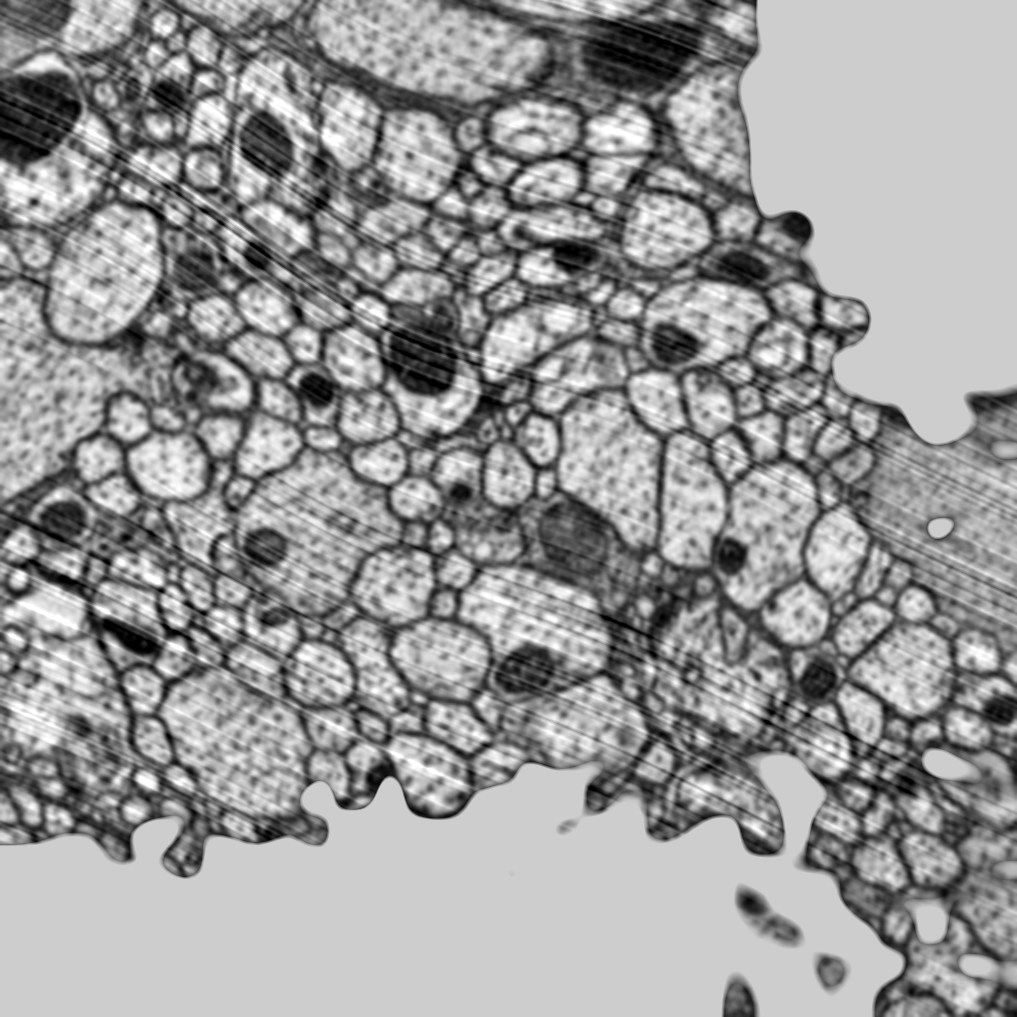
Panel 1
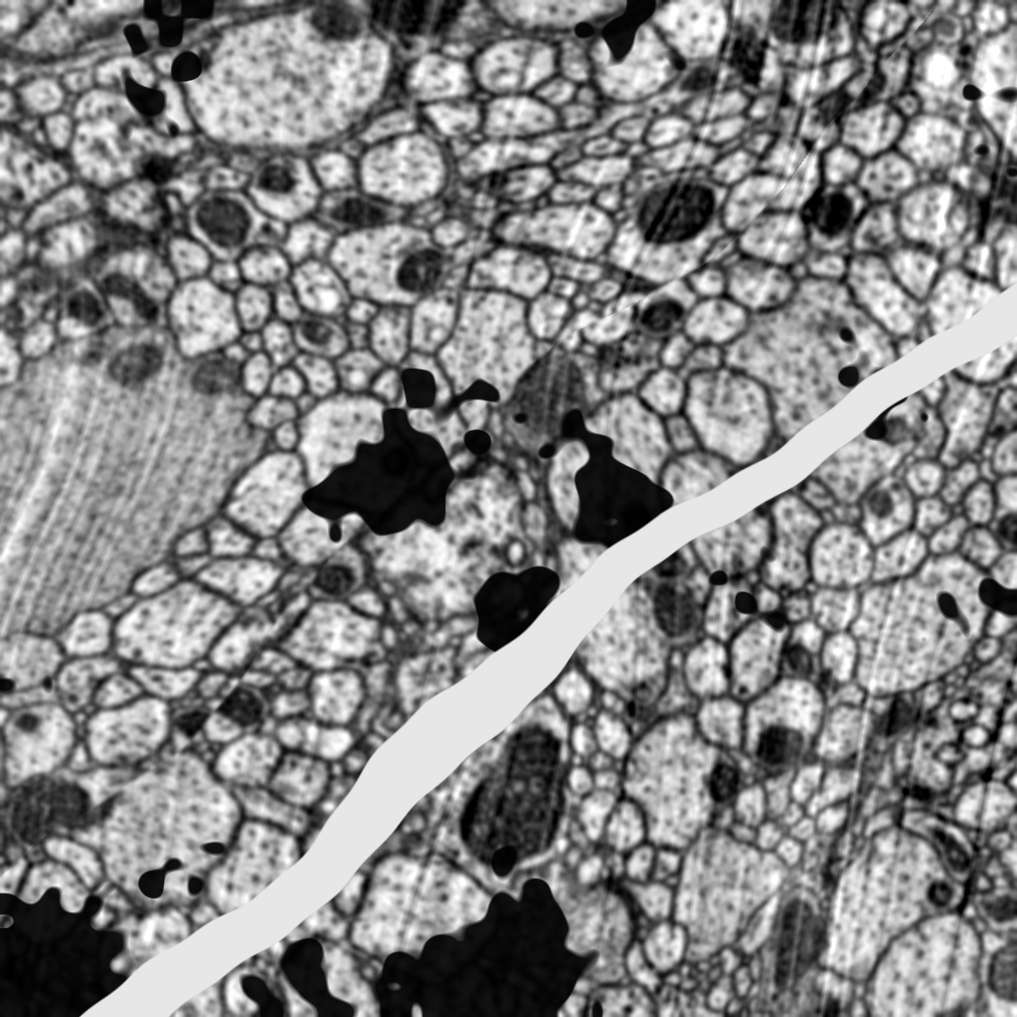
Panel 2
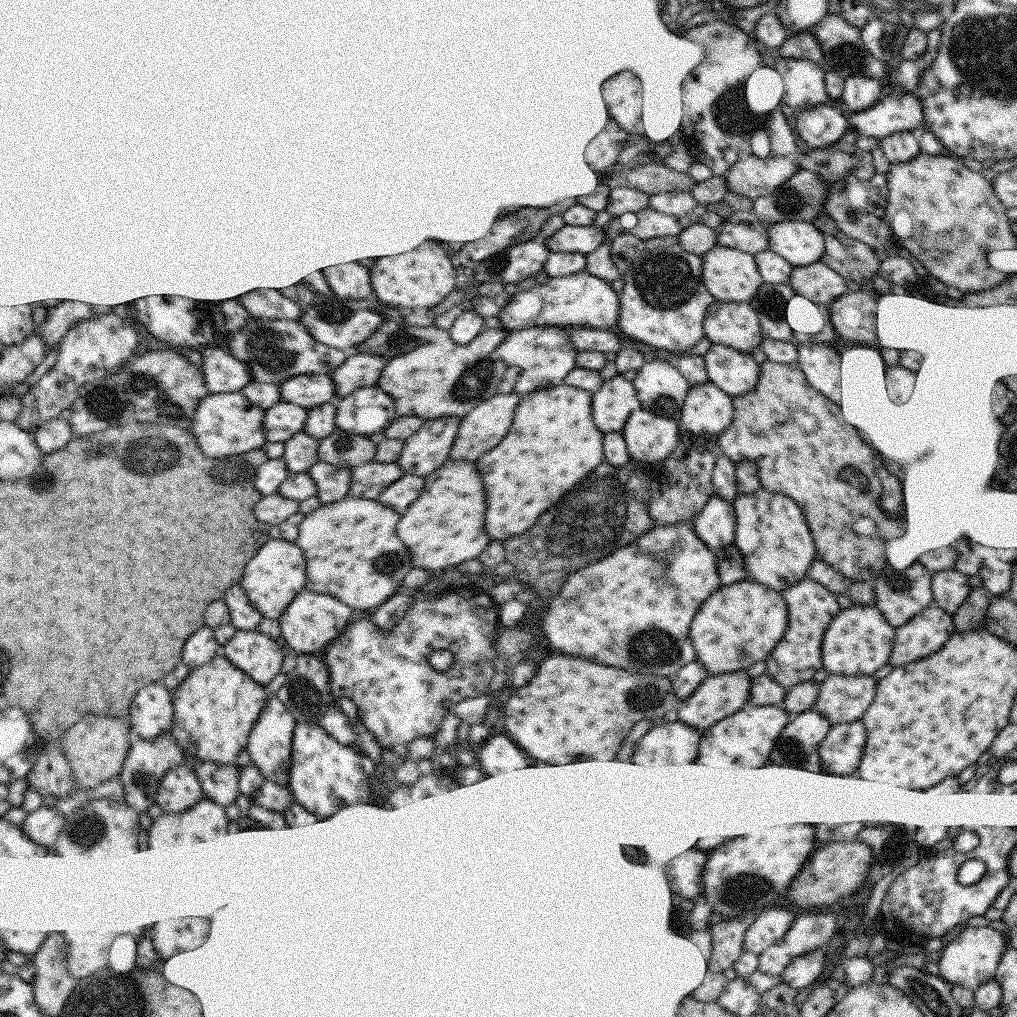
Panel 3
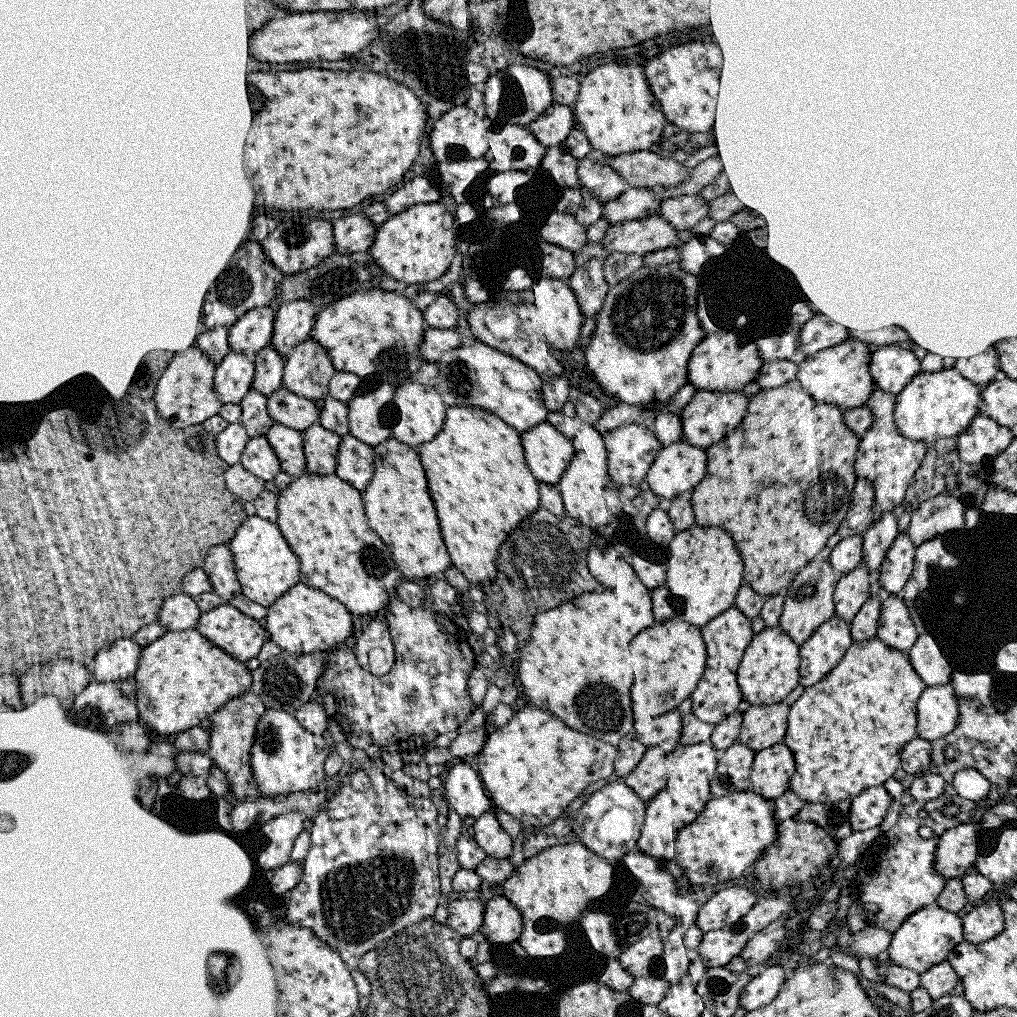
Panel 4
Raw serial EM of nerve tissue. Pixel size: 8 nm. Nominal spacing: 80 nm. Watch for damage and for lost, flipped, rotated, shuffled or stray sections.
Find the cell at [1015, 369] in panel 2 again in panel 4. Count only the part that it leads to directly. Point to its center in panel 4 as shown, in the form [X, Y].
[982, 441]

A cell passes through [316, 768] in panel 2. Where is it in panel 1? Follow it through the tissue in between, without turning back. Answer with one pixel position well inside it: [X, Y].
[877, 862]

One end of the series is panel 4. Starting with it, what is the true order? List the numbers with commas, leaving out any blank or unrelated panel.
4, 1, 3, 2

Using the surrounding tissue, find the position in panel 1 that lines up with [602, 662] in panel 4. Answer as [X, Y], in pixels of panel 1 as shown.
[523, 629]

